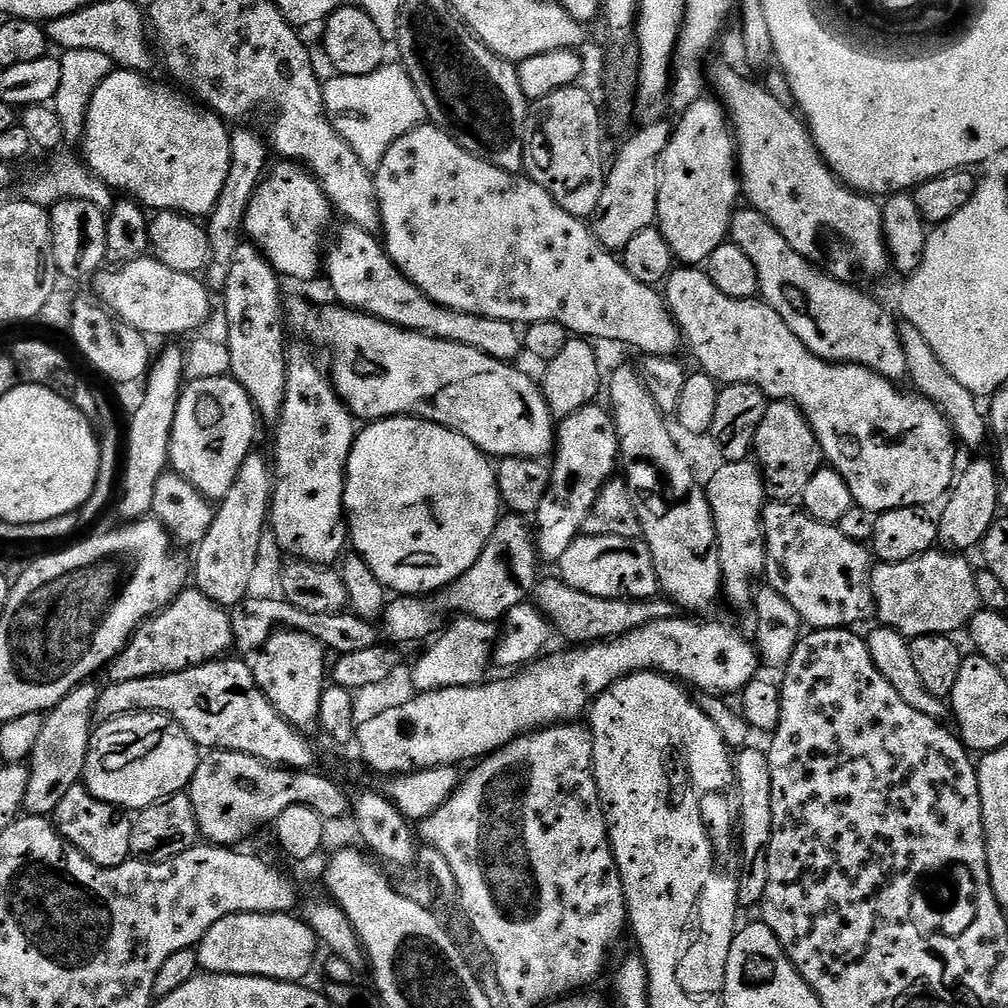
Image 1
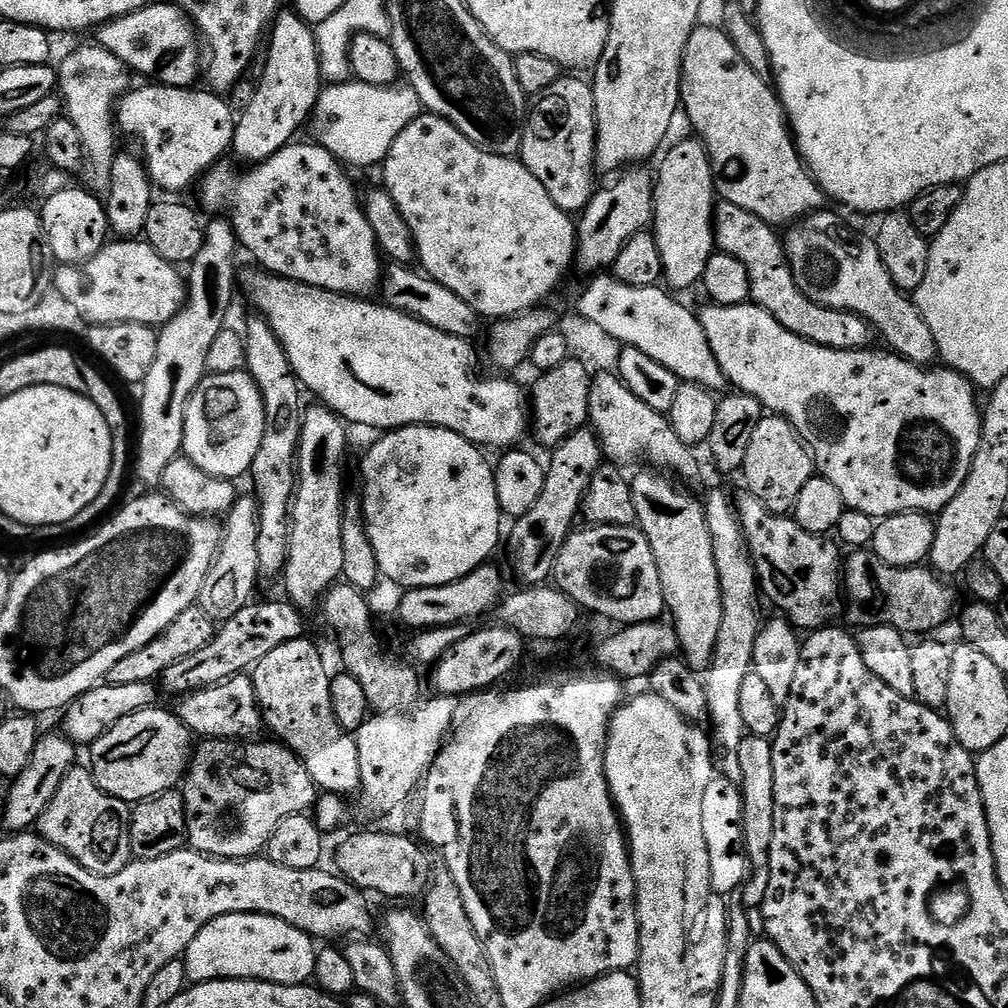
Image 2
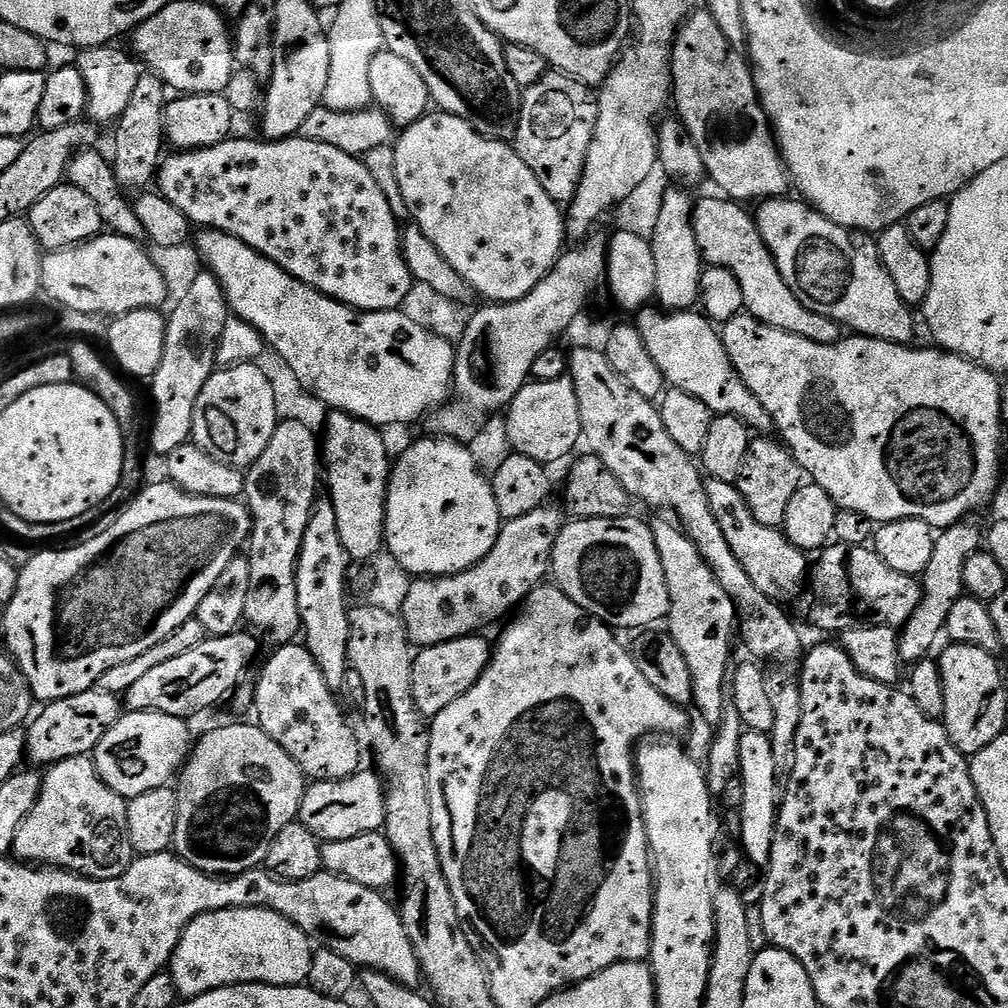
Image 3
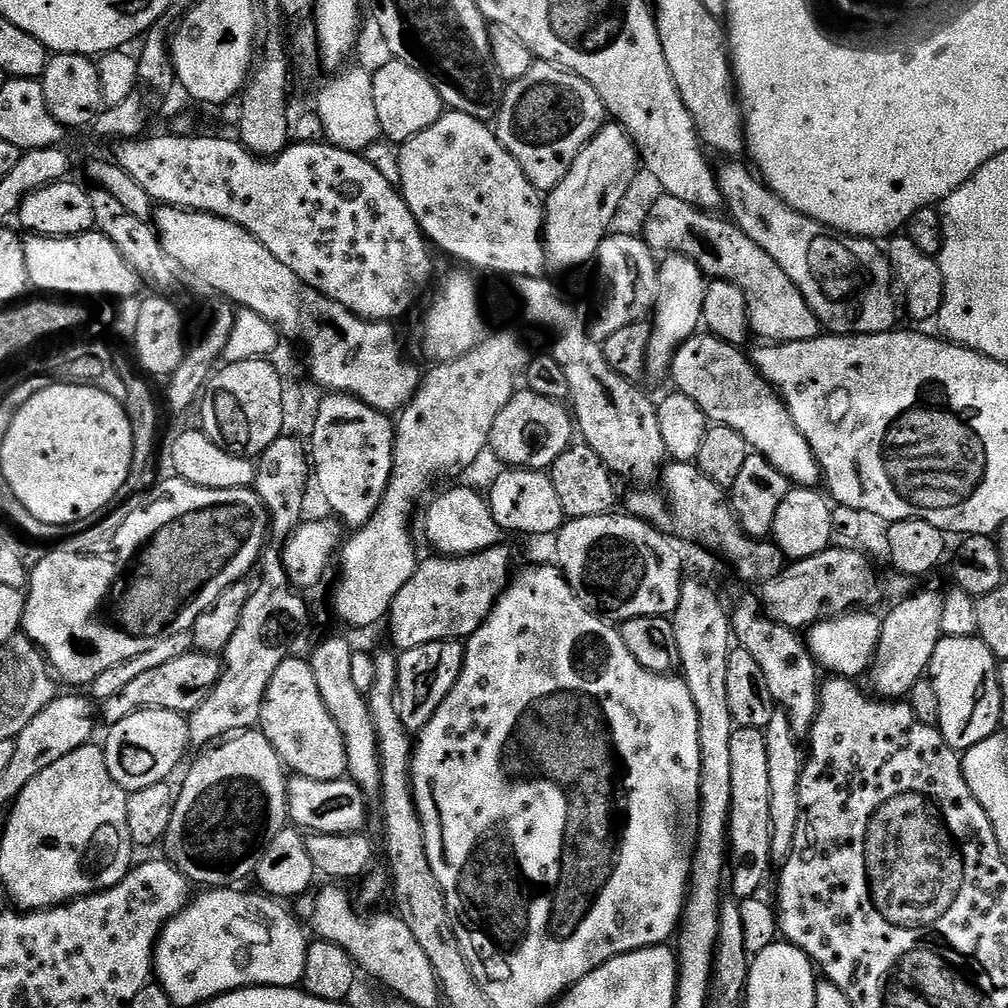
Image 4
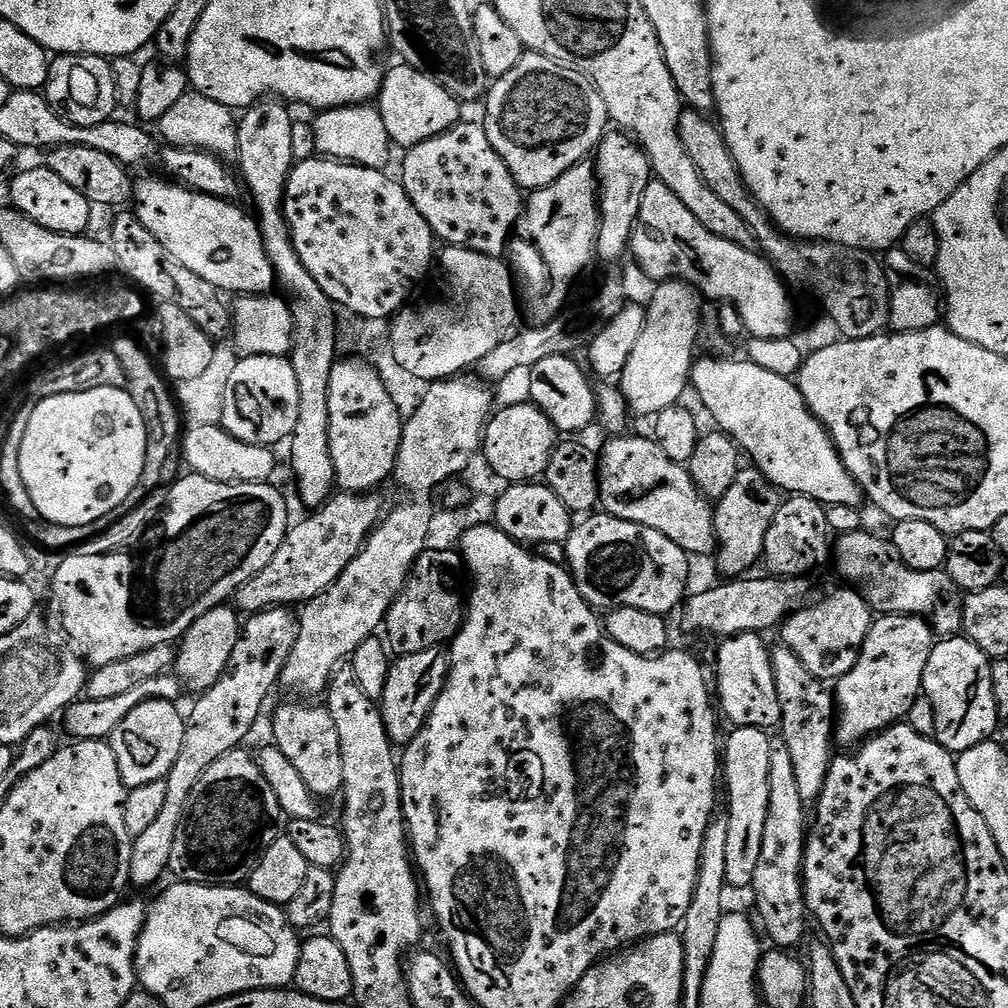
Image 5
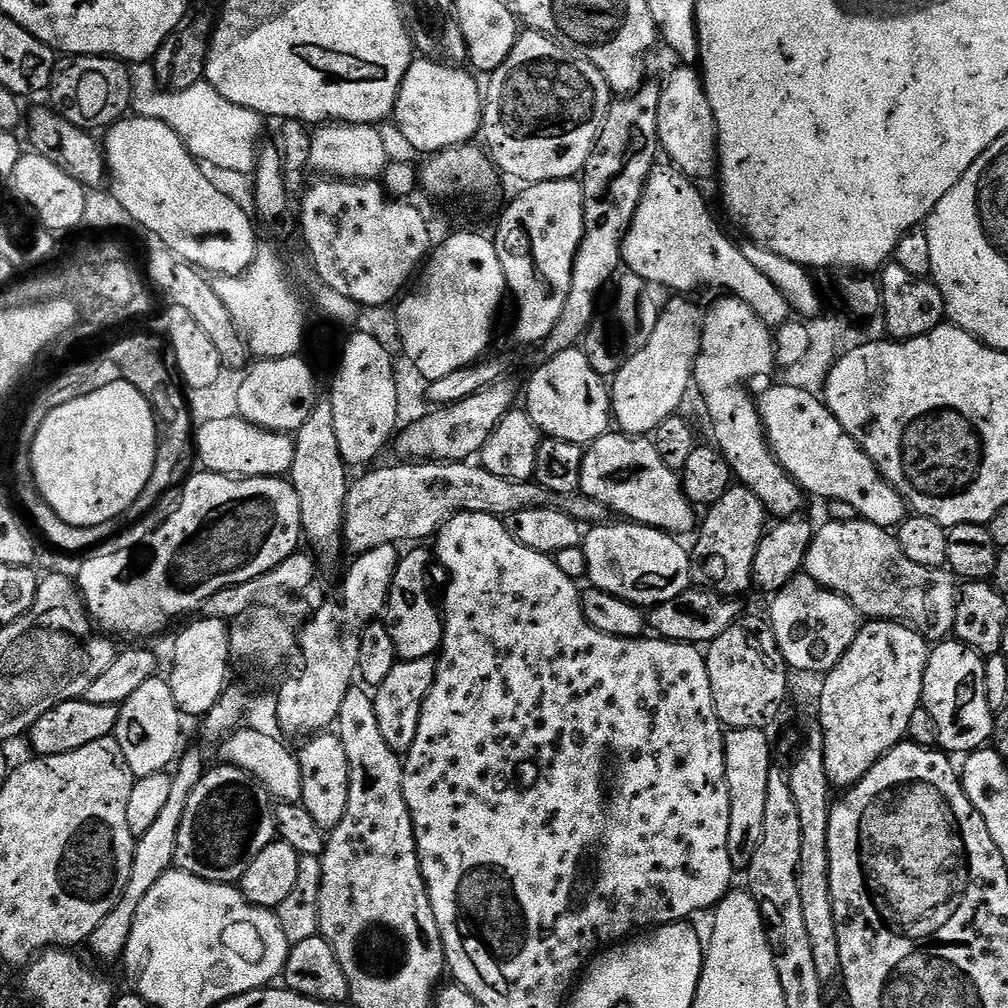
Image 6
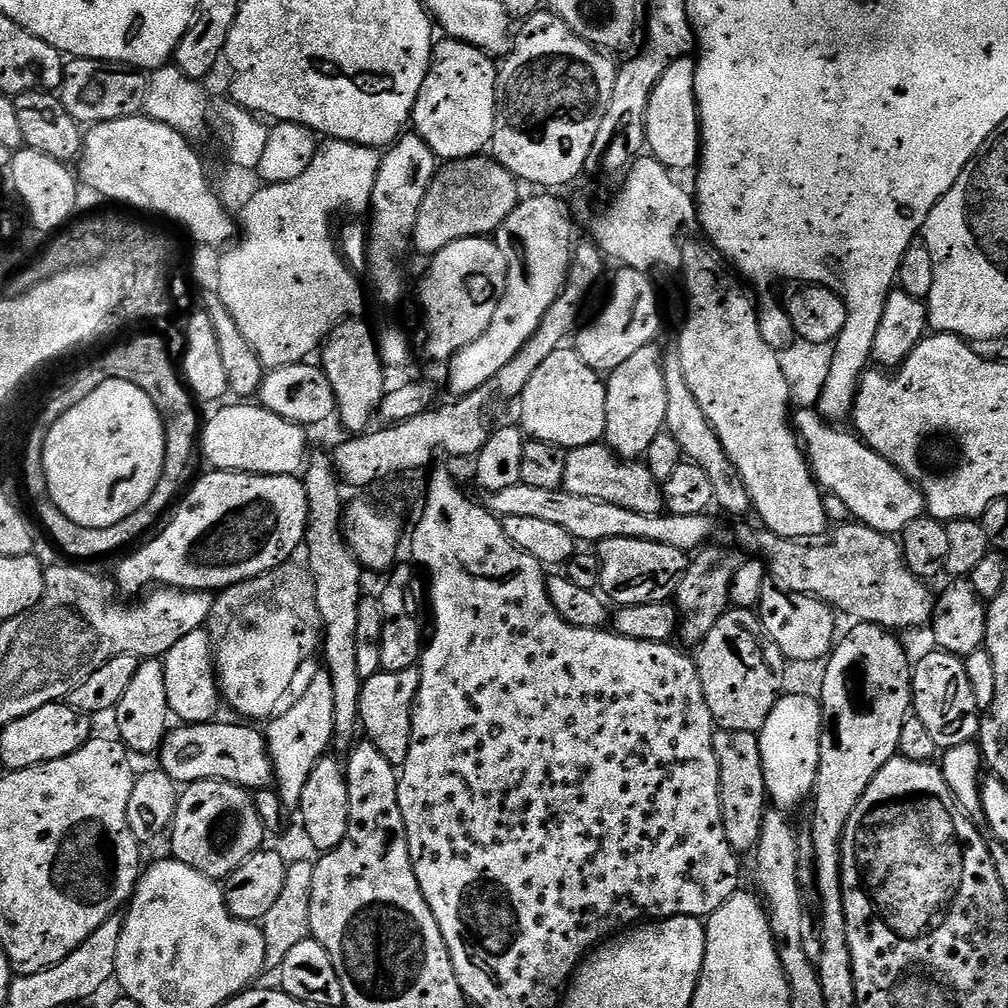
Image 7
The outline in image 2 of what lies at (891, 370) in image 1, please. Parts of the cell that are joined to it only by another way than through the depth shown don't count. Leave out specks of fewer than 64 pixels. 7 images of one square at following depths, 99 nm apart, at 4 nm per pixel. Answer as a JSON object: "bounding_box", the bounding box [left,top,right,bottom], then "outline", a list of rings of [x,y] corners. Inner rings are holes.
{"bounding_box":[712,203,874,352],"outline":[[[717,203],[712,212],[712,235],[714,244],[721,253],[733,256],[744,264],[749,276],[749,293],[751,303],[766,309],[775,320],[782,322],[786,330],[798,334],[803,340],[821,344],[834,350],[850,350],[857,352],[860,348],[871,345],[874,329],[861,316],[852,312],[836,312],[832,308],[824,308],[798,290],[794,282],[794,274],[790,270],[787,258],[784,257],[784,245],[781,237],[776,237],[777,229],[771,224],[762,222],[750,210],[742,210],[742,206]]]}

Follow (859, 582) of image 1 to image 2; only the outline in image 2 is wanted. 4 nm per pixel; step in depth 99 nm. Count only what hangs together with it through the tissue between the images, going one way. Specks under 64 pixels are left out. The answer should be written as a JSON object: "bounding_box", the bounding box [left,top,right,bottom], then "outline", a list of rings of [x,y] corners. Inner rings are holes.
{"bounding_box":[734,490,842,630],"outline":[[[746,490],[735,493],[734,507],[752,555],[756,583],[763,599],[765,596],[770,603],[777,604],[797,630],[831,625],[840,608],[840,596],[842,600],[841,549],[823,535],[808,533],[791,515],[775,516]]]}

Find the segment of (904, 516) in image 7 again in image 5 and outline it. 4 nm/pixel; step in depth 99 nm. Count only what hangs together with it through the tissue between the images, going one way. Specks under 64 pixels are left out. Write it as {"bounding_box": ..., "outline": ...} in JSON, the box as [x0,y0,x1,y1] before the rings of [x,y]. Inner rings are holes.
{"bounding_box":[691,358,865,508],"outline":[[[747,358],[741,360],[700,360],[692,365],[691,387],[696,388],[706,411],[719,431],[732,437],[740,445],[743,455],[777,490],[792,496],[808,496],[825,506],[837,504],[860,508],[865,503],[864,491],[846,470],[836,449],[831,434],[821,424],[819,418],[808,408],[802,398],[797,381],[754,365]]]}

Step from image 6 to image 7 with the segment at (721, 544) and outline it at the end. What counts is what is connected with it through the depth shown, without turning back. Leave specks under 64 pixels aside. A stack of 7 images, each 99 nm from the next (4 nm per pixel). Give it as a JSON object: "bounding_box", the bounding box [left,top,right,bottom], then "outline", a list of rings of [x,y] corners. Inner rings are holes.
{"bounding_box":[674,546,742,641],"outline":[[[705,546],[695,553],[687,572],[680,578],[674,589],[674,604],[682,621],[682,636],[688,640],[703,641],[719,616],[723,616],[730,604],[732,577],[742,563],[732,552],[724,548]]]}

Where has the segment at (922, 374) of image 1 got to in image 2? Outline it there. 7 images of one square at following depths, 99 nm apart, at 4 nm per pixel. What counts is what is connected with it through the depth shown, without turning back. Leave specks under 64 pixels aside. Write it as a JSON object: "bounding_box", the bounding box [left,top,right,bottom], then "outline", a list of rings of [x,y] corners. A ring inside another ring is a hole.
{"bounding_box":[783,210,940,366],"outline":[[[828,210],[811,213],[803,220],[791,225],[787,229],[788,237],[783,237],[784,257],[788,260],[790,270],[794,274],[794,282],[798,290],[806,298],[810,298],[816,304],[824,308],[832,308],[836,312],[852,312],[855,316],[861,316],[873,329],[885,340],[887,347],[897,356],[909,360],[911,364],[932,366],[937,363],[940,351],[934,342],[934,334],[930,334],[930,326],[922,318],[915,303],[899,288],[894,286],[890,274],[886,274],[886,266],[882,266],[882,258],[878,254],[878,246],[875,239],[855,240],[852,236],[839,236],[832,232],[838,227],[840,220],[831,216]]]}

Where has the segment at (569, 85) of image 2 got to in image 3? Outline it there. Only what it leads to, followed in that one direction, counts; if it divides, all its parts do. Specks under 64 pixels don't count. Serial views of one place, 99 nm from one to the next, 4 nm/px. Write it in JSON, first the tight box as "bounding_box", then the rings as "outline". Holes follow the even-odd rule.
{"bounding_box":[514,74,600,206],"outline":[[[563,74],[543,76],[534,86],[523,89],[516,117],[514,147],[522,162],[534,170],[534,178],[542,182],[542,190],[561,206],[571,204],[578,191],[600,113],[596,102],[597,97],[589,85]]]}

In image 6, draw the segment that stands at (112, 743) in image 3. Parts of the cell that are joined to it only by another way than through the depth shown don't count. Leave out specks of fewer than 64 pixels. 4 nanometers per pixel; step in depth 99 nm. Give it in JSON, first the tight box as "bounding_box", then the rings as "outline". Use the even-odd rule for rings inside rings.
{"bounding_box":[114,678,182,777],"outline":[[[154,678],[146,682],[139,690],[134,690],[134,694],[130,694],[130,698],[119,705],[119,709],[120,717],[114,735],[118,746],[122,746],[122,754],[126,754],[126,766],[130,766],[133,777],[165,771],[181,751],[180,720],[182,721],[182,713],[174,702],[174,694],[167,679]]]}

